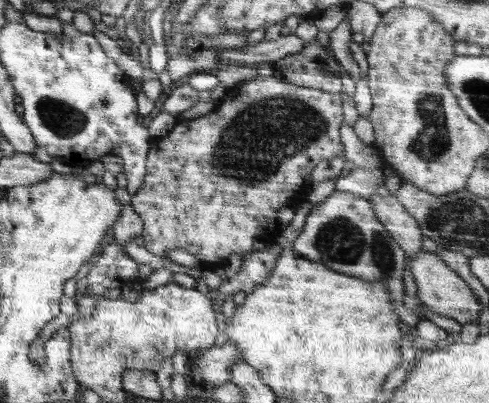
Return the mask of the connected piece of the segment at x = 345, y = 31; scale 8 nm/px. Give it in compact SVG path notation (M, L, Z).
M347 16L334 31L329 33L330 41L328 47L335 56L335 59L351 76L351 79L357 83L362 78L362 70L356 62L357 57L354 57L349 47L352 34L350 17Z

